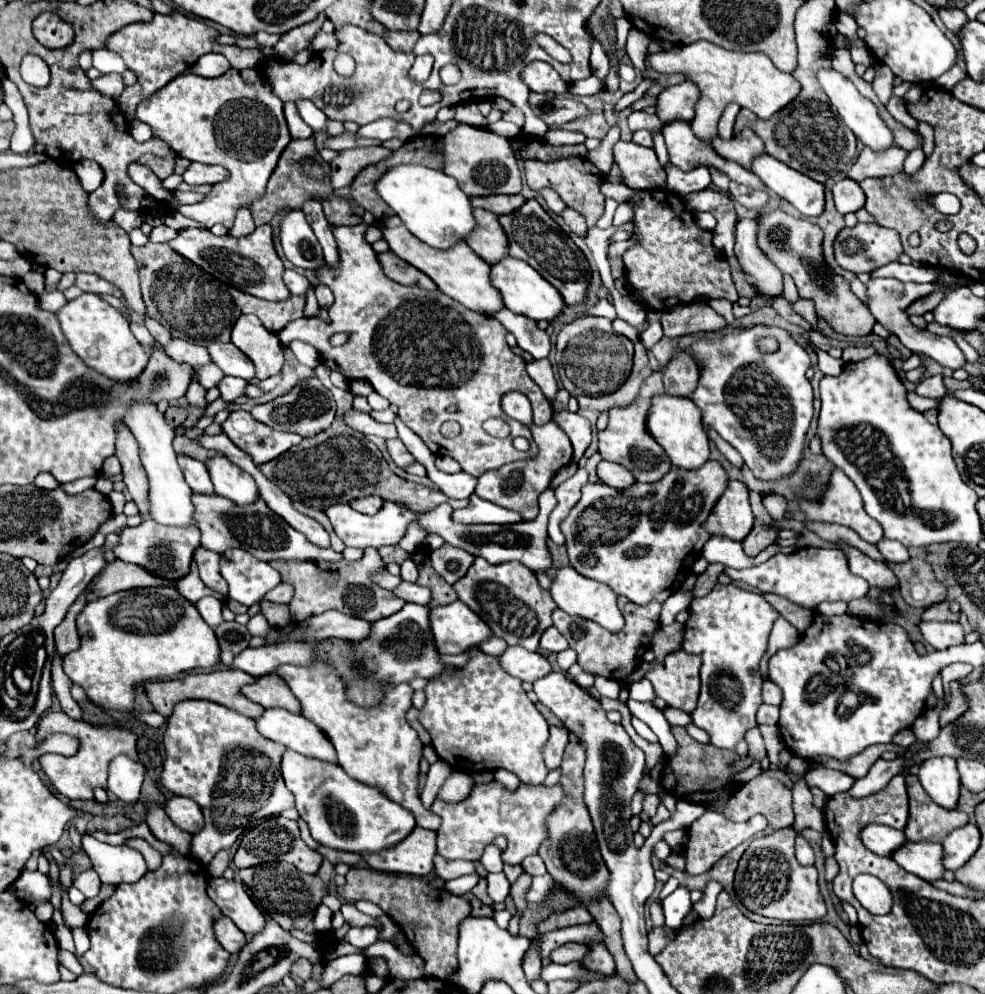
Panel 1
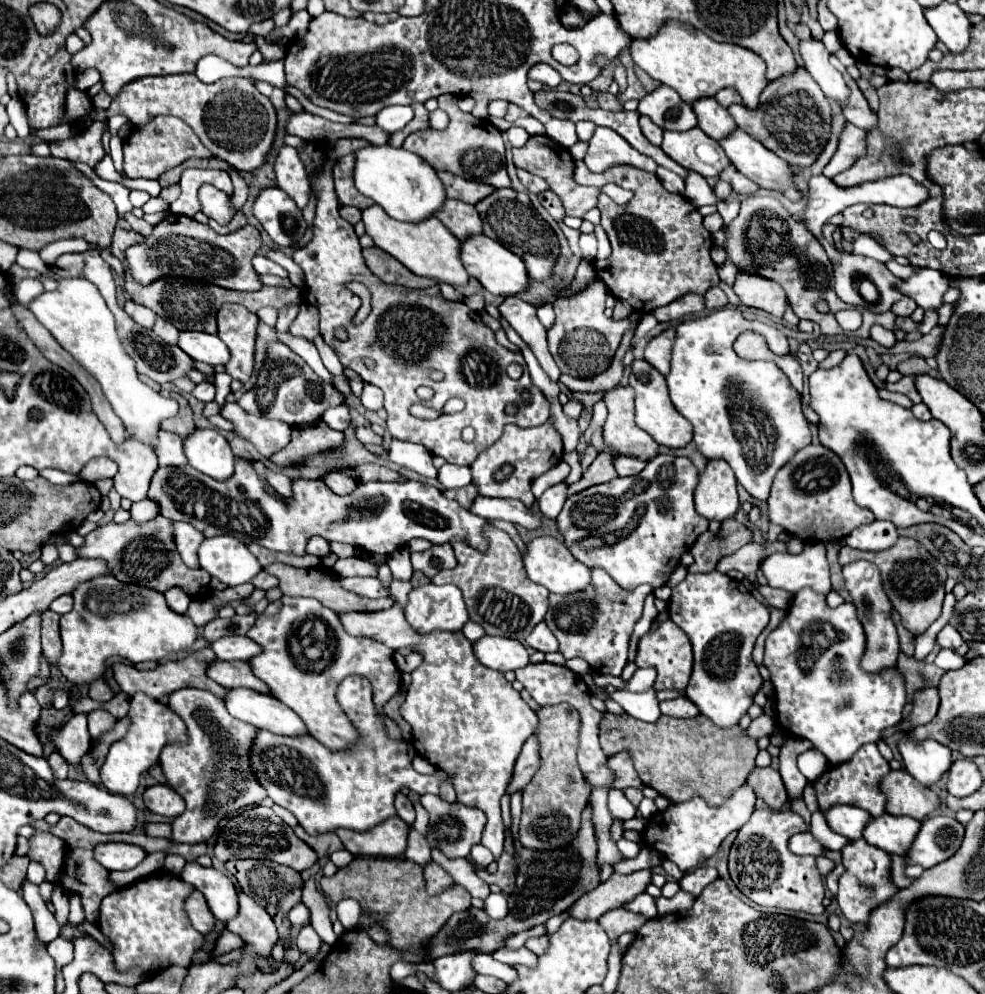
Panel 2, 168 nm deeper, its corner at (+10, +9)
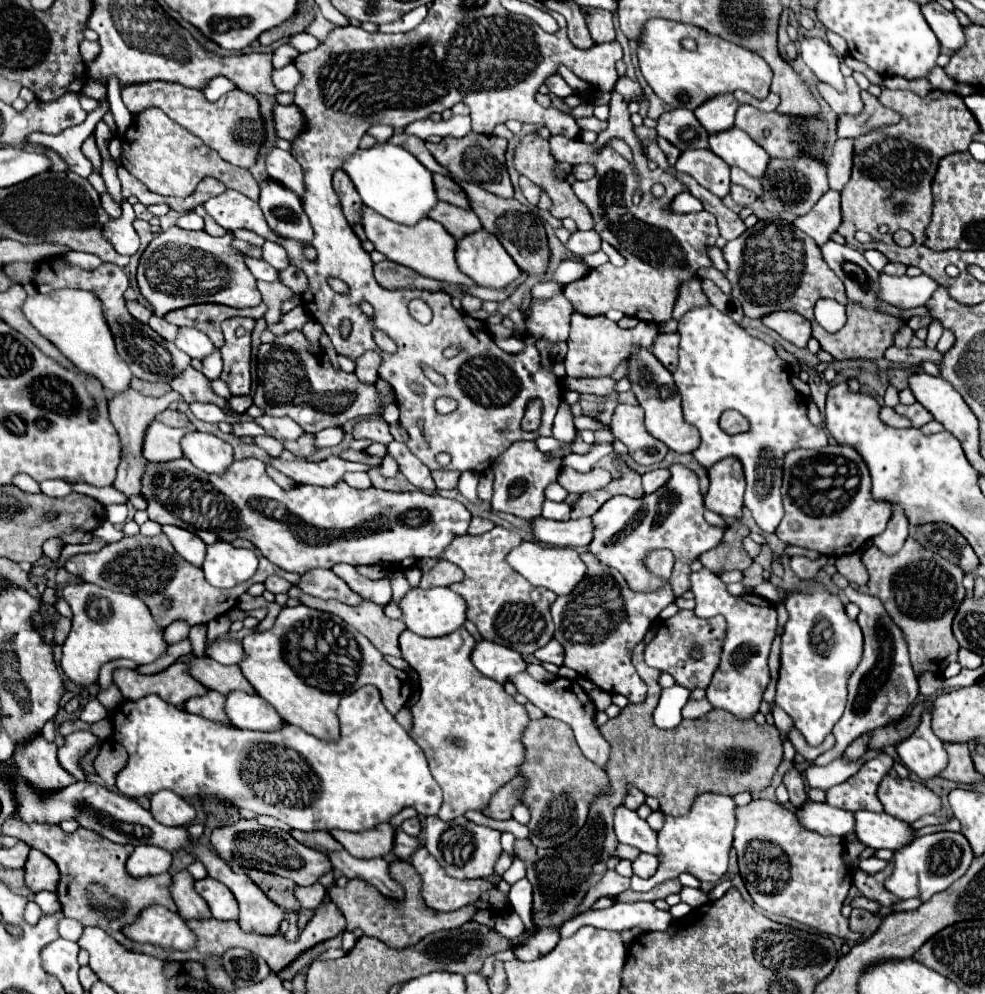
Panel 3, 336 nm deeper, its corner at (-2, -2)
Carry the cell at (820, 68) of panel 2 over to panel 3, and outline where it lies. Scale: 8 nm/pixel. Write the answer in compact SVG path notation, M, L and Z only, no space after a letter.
M802 38L800 56L806 66L818 76L818 80L828 82L834 88L844 88L844 76L840 72L840 58L828 42L822 38Z

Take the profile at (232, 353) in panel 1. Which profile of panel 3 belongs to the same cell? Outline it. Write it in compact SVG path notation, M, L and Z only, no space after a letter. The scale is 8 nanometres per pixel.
M178 328L174 344L180 350L184 350L190 358L198 360L204 360L204 356L208 356L214 350L214 344L210 344L208 336L198 328Z

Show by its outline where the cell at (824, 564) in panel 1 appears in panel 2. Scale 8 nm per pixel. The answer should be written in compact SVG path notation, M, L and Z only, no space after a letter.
M820 541L804 543L802 553L798 555L772 553L760 563L760 569L770 587L786 589L790 593L798 593L804 587L822 595L832 591L826 547Z

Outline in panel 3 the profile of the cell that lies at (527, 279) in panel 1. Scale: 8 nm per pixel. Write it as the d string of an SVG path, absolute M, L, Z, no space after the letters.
M484 228L456 240L456 264L478 286L502 290L520 276L498 238Z

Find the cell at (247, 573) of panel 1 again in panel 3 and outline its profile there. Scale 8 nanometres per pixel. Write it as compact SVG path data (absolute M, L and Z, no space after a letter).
M214 542L206 548L202 564L206 580L216 588L234 588L254 576L258 556L246 548L234 548L228 542Z

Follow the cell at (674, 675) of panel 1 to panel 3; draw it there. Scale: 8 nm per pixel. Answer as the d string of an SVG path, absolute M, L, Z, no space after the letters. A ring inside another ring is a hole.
M680 610L676 616L662 620L654 640L646 646L644 652L644 660L648 666L658 668L660 672L668 672L674 676L676 684L694 690L694 688L706 688L720 664L720 654L722 654L722 646L724 646L724 638L726 638L726 620L722 616L714 616L714 618L698 618L692 610ZM698 644L702 646L702 660L692 660L688 656L688 650Z

